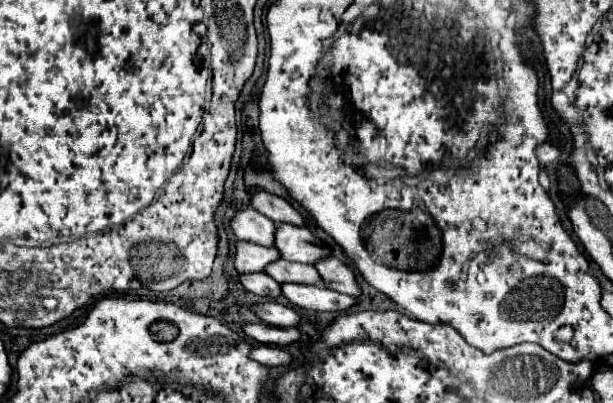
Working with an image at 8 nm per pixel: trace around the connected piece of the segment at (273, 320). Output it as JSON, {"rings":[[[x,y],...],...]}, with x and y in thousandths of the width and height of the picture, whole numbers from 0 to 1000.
{"rings":[[[423,752],[413,762],[413,772],[426,797],[449,806],[449,811],[488,811],[491,806],[491,782],[481,767],[465,762],[458,752]]]}

